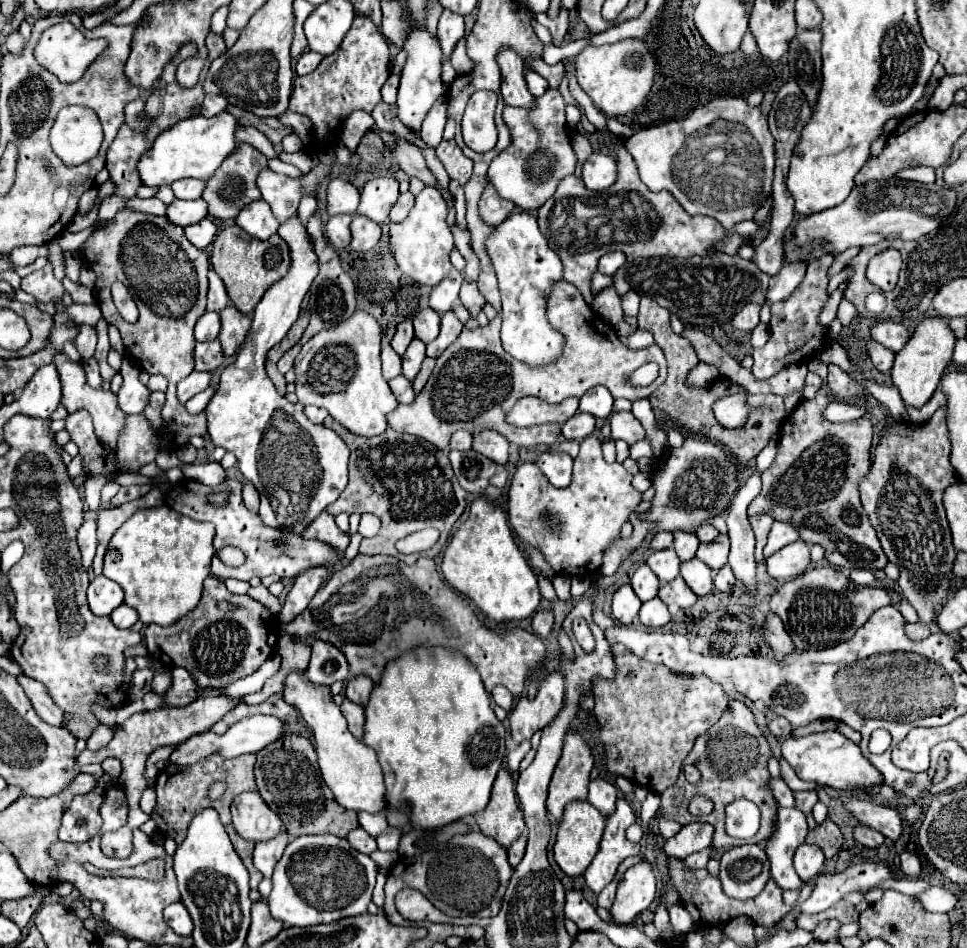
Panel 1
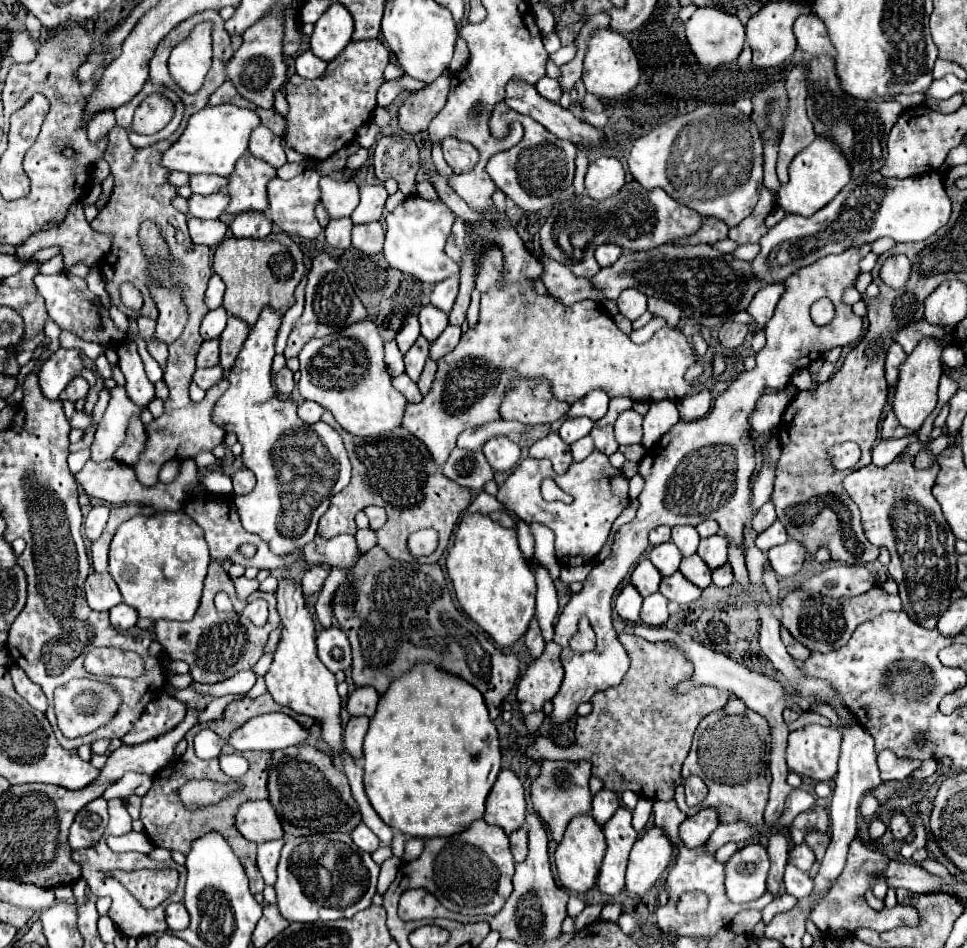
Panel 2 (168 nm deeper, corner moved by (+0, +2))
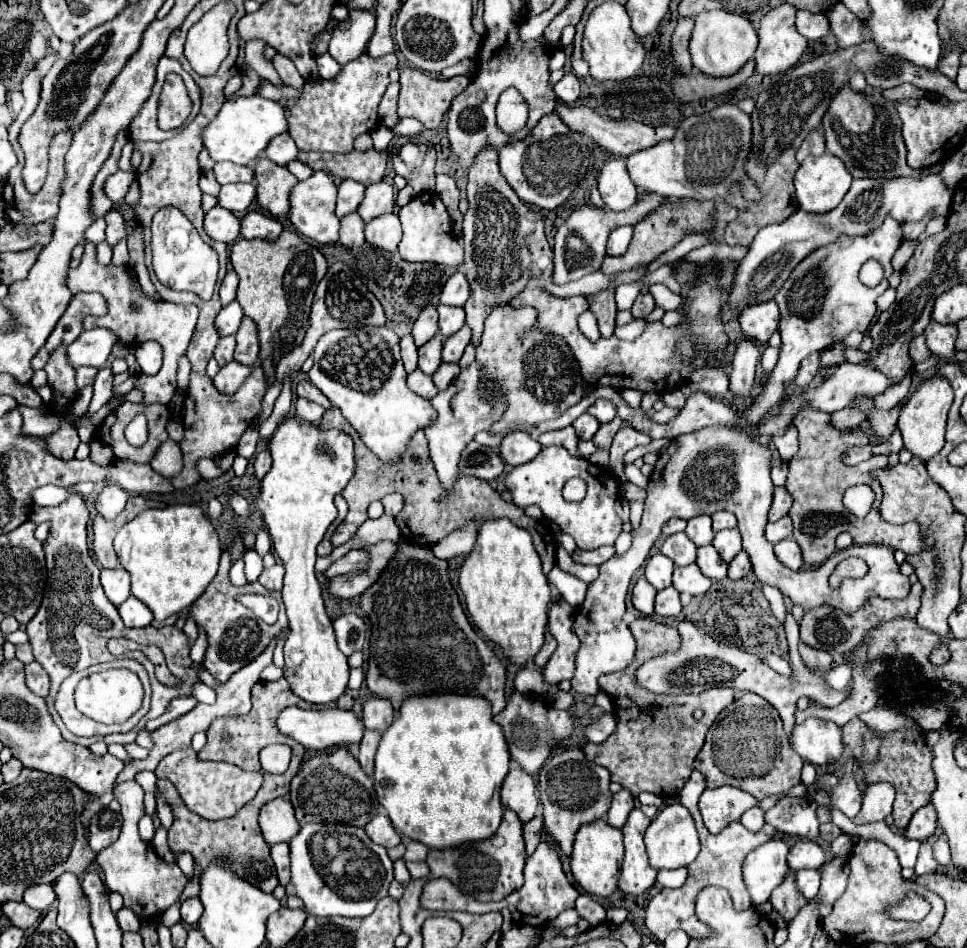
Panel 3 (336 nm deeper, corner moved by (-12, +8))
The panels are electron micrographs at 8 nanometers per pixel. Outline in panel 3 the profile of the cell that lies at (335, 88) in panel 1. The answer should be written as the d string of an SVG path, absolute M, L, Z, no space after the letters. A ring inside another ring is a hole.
M363 53L361 57L343 65L335 79L319 79L315 83L305 83L301 97L291 109L287 133L293 137L301 151L353 151L353 141L361 133L369 133L379 125L377 107L389 85L389 71L395 67L395 53L389 53L381 59L373 59Z

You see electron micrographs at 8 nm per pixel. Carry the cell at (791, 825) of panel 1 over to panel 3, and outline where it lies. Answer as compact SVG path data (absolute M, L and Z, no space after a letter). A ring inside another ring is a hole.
M801 869L795 875L797 875L797 887L805 895L805 899L815 897L815 893L819 891L819 871L817 869Z

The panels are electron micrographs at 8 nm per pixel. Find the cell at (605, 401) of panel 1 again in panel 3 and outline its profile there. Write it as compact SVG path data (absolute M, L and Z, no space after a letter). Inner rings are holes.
M597 399L589 409L589 415L593 415L599 423L609 423L617 415L617 407L611 399Z

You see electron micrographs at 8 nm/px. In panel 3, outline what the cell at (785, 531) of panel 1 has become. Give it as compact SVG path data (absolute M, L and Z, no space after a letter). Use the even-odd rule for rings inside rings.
M783 517L775 523L767 523L767 529L765 529L765 539L771 541L771 543L779 543L787 537L793 535L793 521L791 517Z

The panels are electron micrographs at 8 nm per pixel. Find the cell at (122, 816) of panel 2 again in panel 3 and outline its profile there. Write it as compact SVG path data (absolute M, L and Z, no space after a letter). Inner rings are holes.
M125 781L115 787L113 795L121 803L123 817L121 835L115 843L97 853L97 863L105 873L107 889L119 893L125 899L125 907L131 909L141 921L151 921L179 901L187 877L175 863L167 863L165 859L161 859L155 853L153 845L149 847L149 843L139 839L138 823L145 815L144 794L137 781Z

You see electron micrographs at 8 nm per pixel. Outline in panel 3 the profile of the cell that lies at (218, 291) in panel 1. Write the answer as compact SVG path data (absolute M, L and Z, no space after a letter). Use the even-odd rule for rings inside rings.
M233 269L227 271L223 283L221 283L221 289L219 289L219 295L221 295L221 303L227 305L235 299L235 291L237 291L237 283L239 283L239 277Z

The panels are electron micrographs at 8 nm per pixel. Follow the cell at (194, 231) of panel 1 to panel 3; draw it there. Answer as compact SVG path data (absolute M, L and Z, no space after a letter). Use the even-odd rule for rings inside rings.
M213 207L205 215L205 233L211 239L233 243L235 239L239 239L239 219L223 207Z

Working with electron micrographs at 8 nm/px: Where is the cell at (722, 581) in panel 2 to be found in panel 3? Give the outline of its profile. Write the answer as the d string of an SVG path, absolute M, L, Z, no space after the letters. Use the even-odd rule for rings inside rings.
M737 553L735 559L729 563L729 579L741 579L751 571L751 561L747 553Z

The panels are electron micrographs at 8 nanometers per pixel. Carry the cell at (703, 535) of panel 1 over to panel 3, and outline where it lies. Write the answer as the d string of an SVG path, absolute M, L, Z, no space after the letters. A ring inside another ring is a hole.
M719 511L719 513L713 513L711 515L713 519L713 531L721 531L721 529L731 529L731 527L737 527L737 519L727 513L727 511Z

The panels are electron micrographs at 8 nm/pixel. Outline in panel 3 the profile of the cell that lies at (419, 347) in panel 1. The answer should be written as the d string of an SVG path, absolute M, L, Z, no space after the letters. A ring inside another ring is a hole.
M437 333L431 341L419 347L419 369L427 375L433 375L437 367L441 365L441 347L443 347L443 337Z

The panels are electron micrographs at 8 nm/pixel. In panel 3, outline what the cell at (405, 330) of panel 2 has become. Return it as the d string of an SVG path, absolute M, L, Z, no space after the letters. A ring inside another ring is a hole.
M433 305L425 307L423 313L417 317L415 325L413 325L413 337L415 337L415 345L421 347L425 345L435 333L437 333L437 309Z

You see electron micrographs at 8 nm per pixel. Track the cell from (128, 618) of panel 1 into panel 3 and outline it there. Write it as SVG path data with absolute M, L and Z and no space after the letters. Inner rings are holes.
M129 597L117 609L119 609L119 615L127 627L145 627L147 623L153 621L153 613L137 597Z

